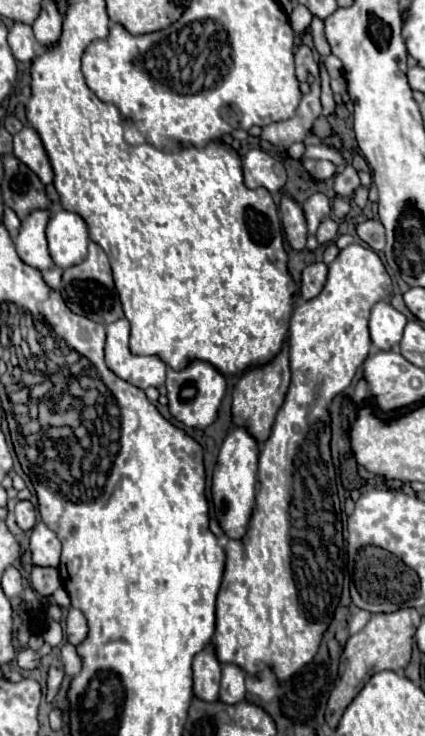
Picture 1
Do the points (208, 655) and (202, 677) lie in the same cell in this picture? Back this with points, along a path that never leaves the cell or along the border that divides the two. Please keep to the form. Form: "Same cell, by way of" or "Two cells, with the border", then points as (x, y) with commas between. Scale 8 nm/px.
Same cell, by way of (198, 660)

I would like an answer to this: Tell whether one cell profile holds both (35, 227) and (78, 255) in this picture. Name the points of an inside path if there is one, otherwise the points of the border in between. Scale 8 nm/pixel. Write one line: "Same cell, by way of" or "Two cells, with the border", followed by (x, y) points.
Two cells, with the border (52, 211), (50, 213), (49, 221), (47, 222), (46, 239), (48, 242), (48, 251), (51, 255), (51, 258), (53, 259), (54, 265)

